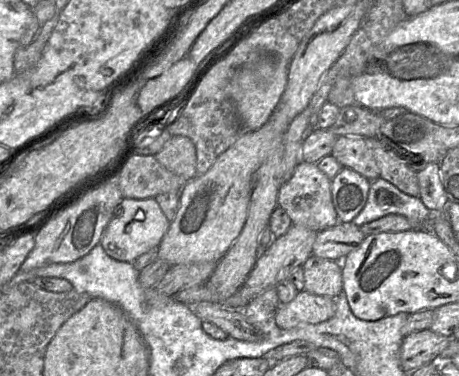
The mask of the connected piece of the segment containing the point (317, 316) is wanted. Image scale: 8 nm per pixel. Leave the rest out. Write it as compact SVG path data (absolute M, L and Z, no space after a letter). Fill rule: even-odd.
M303 289L291 302L279 306L275 322L283 329L291 329L324 322L332 318L335 311L336 305L331 297L315 295Z

